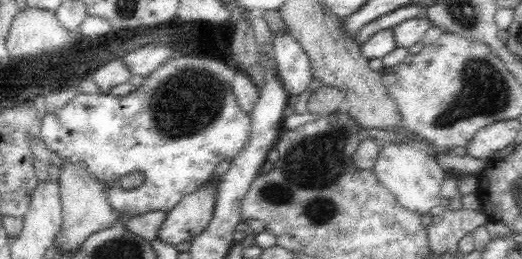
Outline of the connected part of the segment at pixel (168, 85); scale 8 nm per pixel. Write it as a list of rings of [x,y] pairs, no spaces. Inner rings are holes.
[[[181,55],[181,57],[170,57],[165,60],[163,65],[154,69],[148,76],[143,77],[143,81],[139,87],[130,91],[124,96],[111,96],[111,94],[91,94],[91,93],[77,93],[69,103],[66,103],[61,109],[47,113],[41,120],[40,135],[44,140],[49,151],[57,153],[61,160],[70,161],[70,163],[82,163],[88,171],[98,180],[108,187],[109,204],[116,210],[124,214],[131,214],[132,216],[142,215],[149,211],[165,211],[169,212],[181,202],[183,197],[191,195],[193,191],[197,191],[201,184],[205,184],[214,178],[214,170],[225,159],[233,159],[240,149],[248,140],[250,132],[250,114],[241,109],[237,103],[237,98],[233,93],[232,79],[236,75],[237,69],[230,67],[221,59],[211,59],[207,56],[196,55]],[[139,172],[144,177],[143,184],[140,187],[121,190],[115,187],[115,181],[127,173]]]

